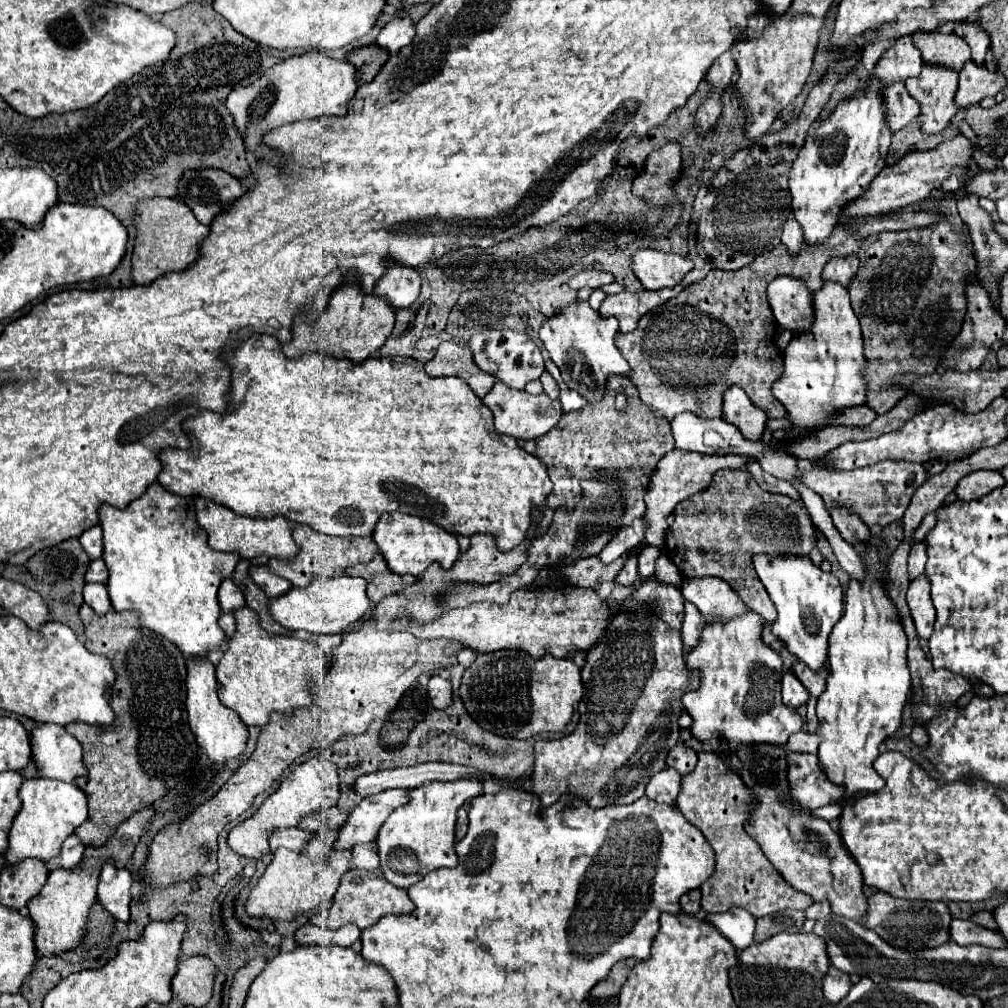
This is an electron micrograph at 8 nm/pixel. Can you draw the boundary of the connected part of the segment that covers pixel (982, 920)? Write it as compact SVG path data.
M979 910L979 912L973 912L969 916L971 922L979 924L979 926L985 926L985 928L993 928L993 930L999 930L995 918L993 918L993 910Z

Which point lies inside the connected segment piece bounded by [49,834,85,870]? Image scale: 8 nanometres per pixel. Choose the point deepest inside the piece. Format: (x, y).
(72, 852)

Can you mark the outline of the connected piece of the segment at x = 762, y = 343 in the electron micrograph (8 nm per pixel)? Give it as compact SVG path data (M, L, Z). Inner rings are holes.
M841 216L833 236L819 248L803 244L801 252L793 256L785 244L777 244L739 270L711 270L703 280L685 286L671 302L643 316L631 334L617 334L615 346L631 366L629 378L635 382L643 404L651 408L657 418L669 422L681 412L721 418L725 390L739 386L751 400L755 400L755 404L765 404L769 418L783 418L787 412L783 404L775 400L771 390L755 392L755 384L763 380L763 376L755 376L755 364L759 364L759 360L771 360L771 368L783 372L783 364L775 364L775 360L783 360L783 352L775 346L779 324L775 324L767 302L767 284L777 276L787 274L803 280L809 292L817 292L823 286L823 266L833 256L857 254L863 242L859 230L846 227L848 220L855 222L855 218ZM663 336L667 336L667 344L659 342ZM705 358L707 372L703 370Z

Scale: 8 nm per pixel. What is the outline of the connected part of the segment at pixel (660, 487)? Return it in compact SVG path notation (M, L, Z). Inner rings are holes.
M673 448L667 456L663 456L659 460L653 476L651 476L651 484L649 484L647 494L645 494L645 504L647 504L645 518L649 520L649 528L647 528L647 534L645 534L647 544L663 548L665 534L667 534L667 528L669 528L667 518L675 510L675 506L681 500L685 500L687 496L693 496L699 490L705 490L717 470L721 470L721 468L743 468L747 462L749 462L747 456L733 456L733 454L703 456L703 454L697 454L697 452L683 452L679 448Z

